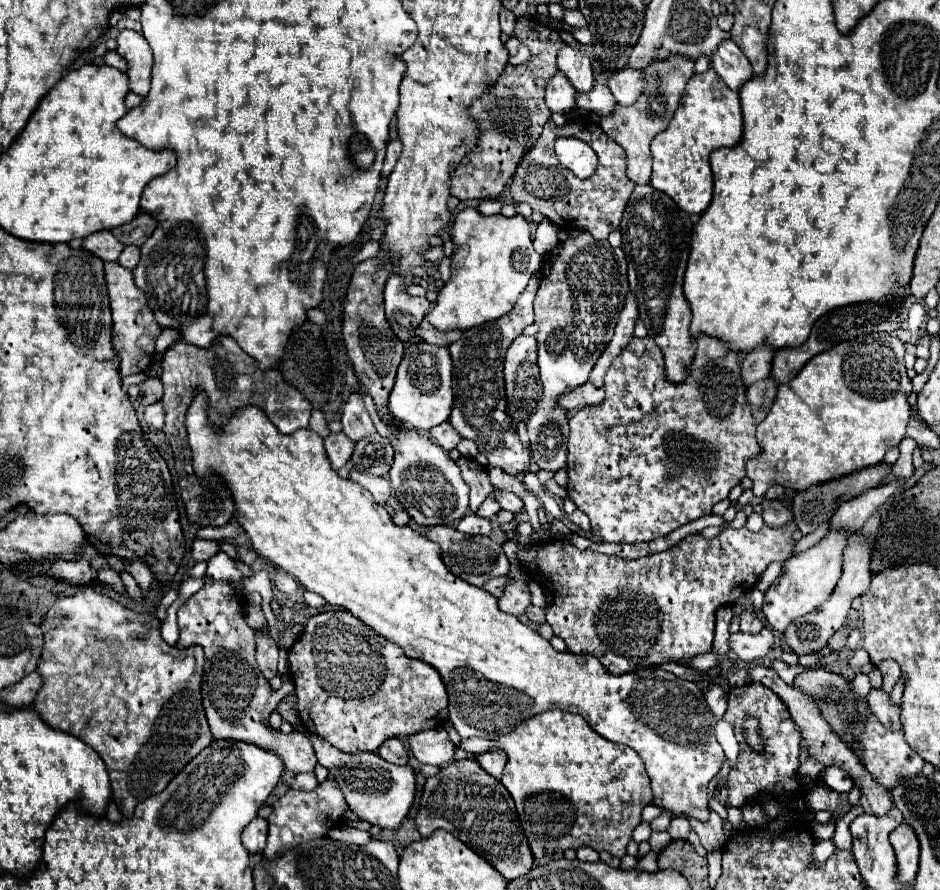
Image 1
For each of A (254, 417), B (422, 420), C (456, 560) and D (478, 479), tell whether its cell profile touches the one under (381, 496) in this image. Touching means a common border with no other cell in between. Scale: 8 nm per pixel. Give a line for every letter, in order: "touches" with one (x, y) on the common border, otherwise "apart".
A: touches (368, 491)
B: apart
C: apart
D: apart

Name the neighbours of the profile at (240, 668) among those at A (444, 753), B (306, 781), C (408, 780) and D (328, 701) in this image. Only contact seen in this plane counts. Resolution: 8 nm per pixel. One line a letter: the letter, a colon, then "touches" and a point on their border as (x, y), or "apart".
A: apart
B: touches (304, 772)
C: touches (312, 747)
D: touches (292, 683)

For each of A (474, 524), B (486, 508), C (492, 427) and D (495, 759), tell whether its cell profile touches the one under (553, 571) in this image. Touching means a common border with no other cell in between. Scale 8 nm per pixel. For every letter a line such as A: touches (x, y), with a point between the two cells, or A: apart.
A: apart
B: apart
C: apart
D: apart

